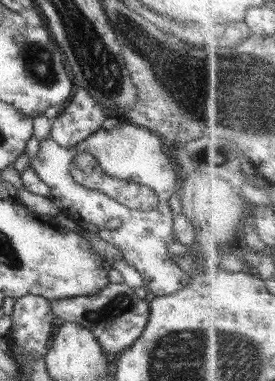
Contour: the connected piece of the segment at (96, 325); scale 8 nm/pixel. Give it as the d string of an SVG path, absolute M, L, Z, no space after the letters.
M110 283L98 294L51 300L52 314L64 321L74 321L87 328L105 354L120 354L128 349L144 332L149 319L149 298L142 299L132 287Z

